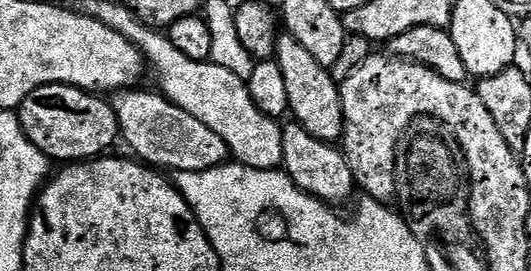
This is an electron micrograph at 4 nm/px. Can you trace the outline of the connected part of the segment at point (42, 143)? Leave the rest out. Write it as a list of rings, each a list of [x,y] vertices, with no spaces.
[[[47,83],[27,95],[19,105],[20,124],[26,137],[50,161],[82,163],[99,159],[120,139],[118,117],[107,98],[65,83]]]

